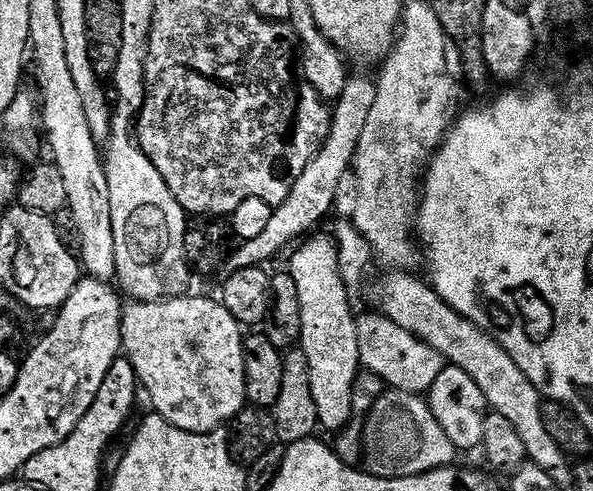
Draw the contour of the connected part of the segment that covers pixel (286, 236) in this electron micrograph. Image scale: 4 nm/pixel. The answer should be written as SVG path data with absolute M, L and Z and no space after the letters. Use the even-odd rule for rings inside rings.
M356 74L349 77L347 87L344 88L341 98L333 107L330 132L326 135L322 149L298 177L290 195L283 203L274 207L274 215L268 228L265 228L264 232L255 239L243 241L239 245L239 250L231 258L229 255L228 266L230 262L231 271L243 270L249 266L261 267L266 264L262 262L276 257L289 242L297 243L303 236L309 235L314 230L313 226L333 208L334 201L338 198L338 189L341 188L346 173L349 170L351 173L355 165L360 136L364 136L364 126L368 124L368 112L376 104L377 92L378 85L372 78L356 76ZM301 234L304 235L301 236Z

